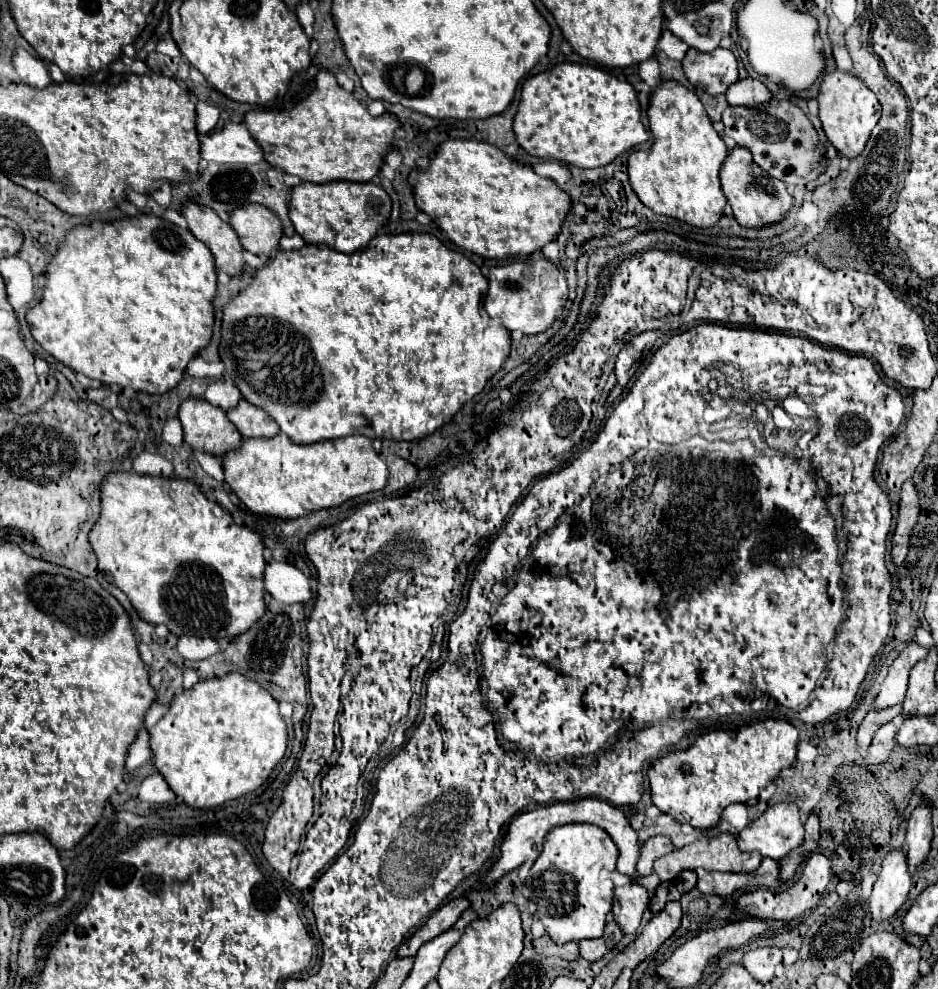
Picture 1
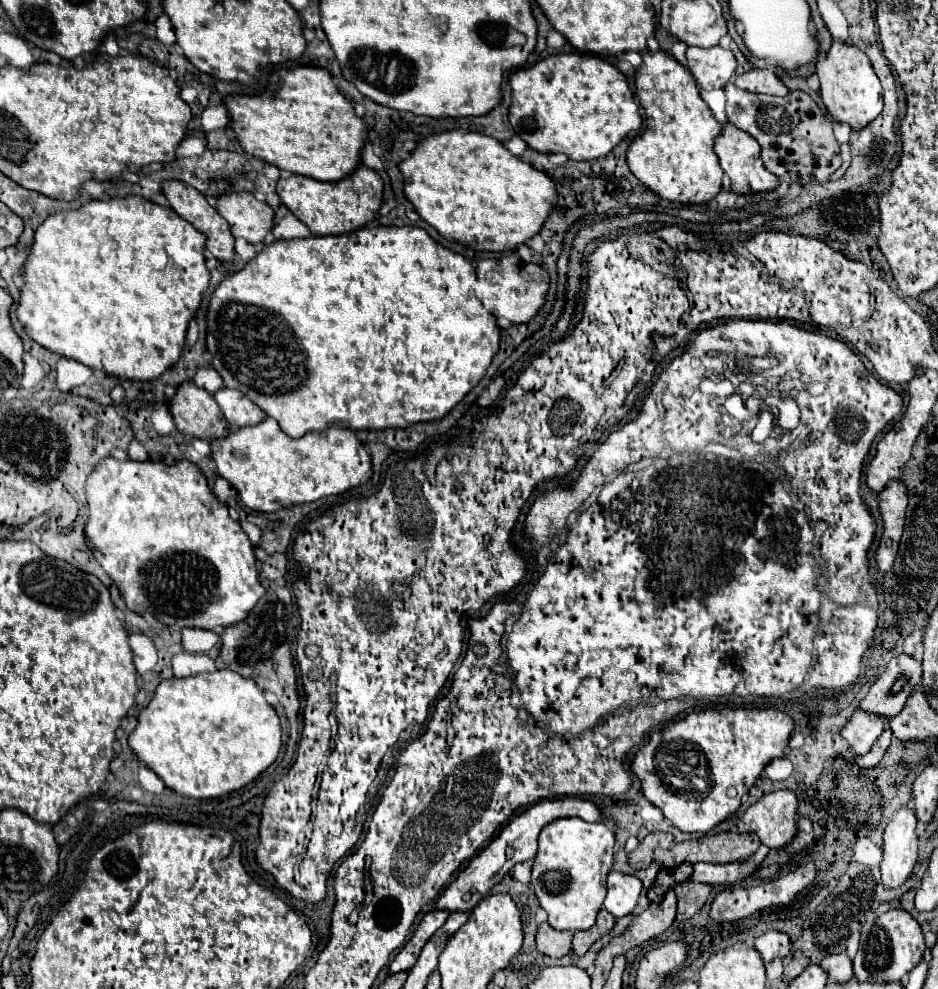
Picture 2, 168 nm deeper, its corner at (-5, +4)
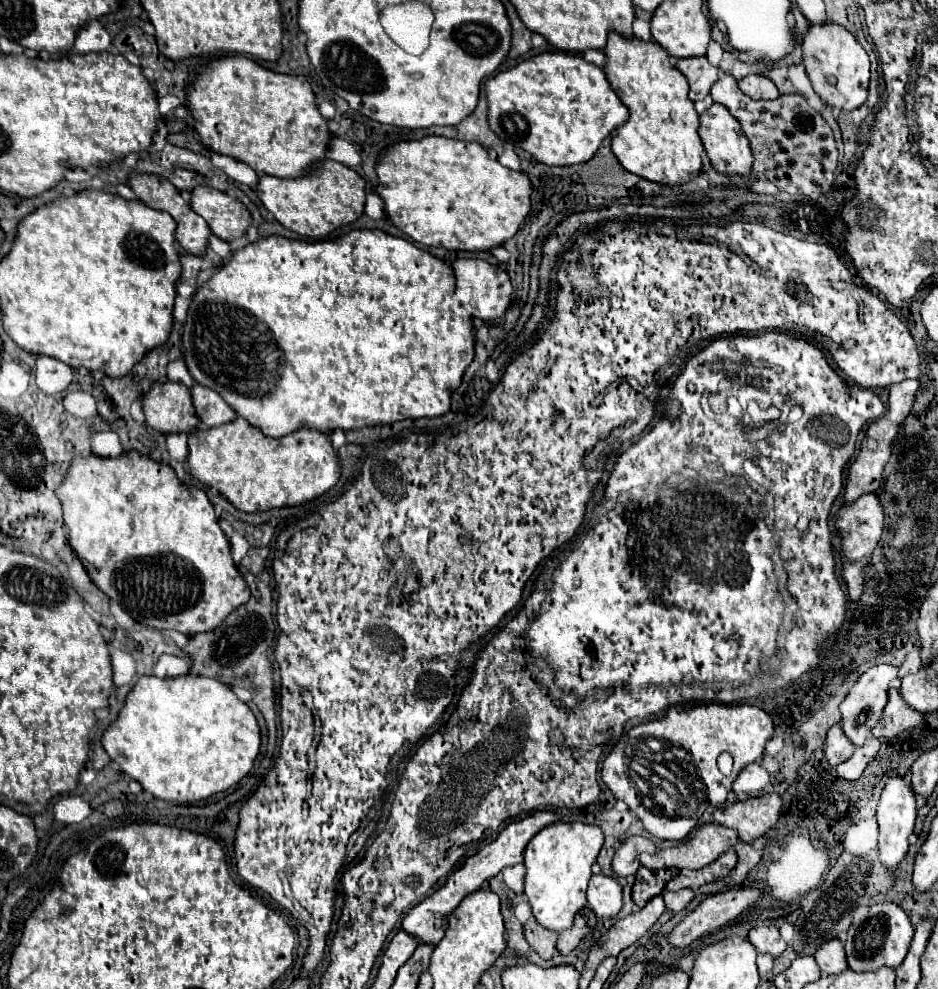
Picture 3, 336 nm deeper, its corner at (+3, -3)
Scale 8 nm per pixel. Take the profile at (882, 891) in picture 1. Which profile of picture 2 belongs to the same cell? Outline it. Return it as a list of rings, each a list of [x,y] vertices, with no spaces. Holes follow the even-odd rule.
[[[901,807],[899,811],[895,811],[891,823],[885,827],[881,861],[881,881],[885,889],[899,889],[911,877],[919,847],[915,829],[917,819],[909,807]]]

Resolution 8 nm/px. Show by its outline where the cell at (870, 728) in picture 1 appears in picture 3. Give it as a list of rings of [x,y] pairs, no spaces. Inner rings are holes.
[[[835,724],[829,732],[827,732],[827,742],[825,742],[825,760],[829,762],[829,766],[837,766],[841,762],[845,762],[847,758],[851,758],[851,754],[855,752],[855,746],[845,738],[843,730],[839,724]]]

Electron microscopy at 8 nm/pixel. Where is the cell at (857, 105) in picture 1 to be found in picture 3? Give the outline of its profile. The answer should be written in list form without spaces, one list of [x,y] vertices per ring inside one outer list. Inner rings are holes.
[[[835,22],[809,24],[801,48],[803,64],[813,84],[813,90],[821,96],[827,106],[839,110],[855,110],[865,102],[869,84],[869,56],[847,28]]]

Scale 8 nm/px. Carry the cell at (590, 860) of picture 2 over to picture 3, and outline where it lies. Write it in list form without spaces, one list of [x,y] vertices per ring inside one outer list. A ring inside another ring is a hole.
[[[553,822],[539,830],[525,848],[525,896],[541,926],[561,932],[573,926],[575,914],[585,906],[591,866],[603,846],[603,832],[581,822]]]

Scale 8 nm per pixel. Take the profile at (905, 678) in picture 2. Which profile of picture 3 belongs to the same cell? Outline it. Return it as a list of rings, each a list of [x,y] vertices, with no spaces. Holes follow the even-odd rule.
[[[879,664],[869,668],[865,674],[861,674],[857,678],[857,682],[851,686],[849,694],[845,696],[845,700],[841,702],[839,710],[841,710],[841,728],[845,732],[845,736],[855,744],[855,746],[863,746],[863,742],[867,740],[867,736],[871,734],[873,724],[877,724],[877,720],[881,718],[883,706],[887,702],[887,690],[891,686],[891,680],[897,678],[897,668],[889,666],[889,664]]]

